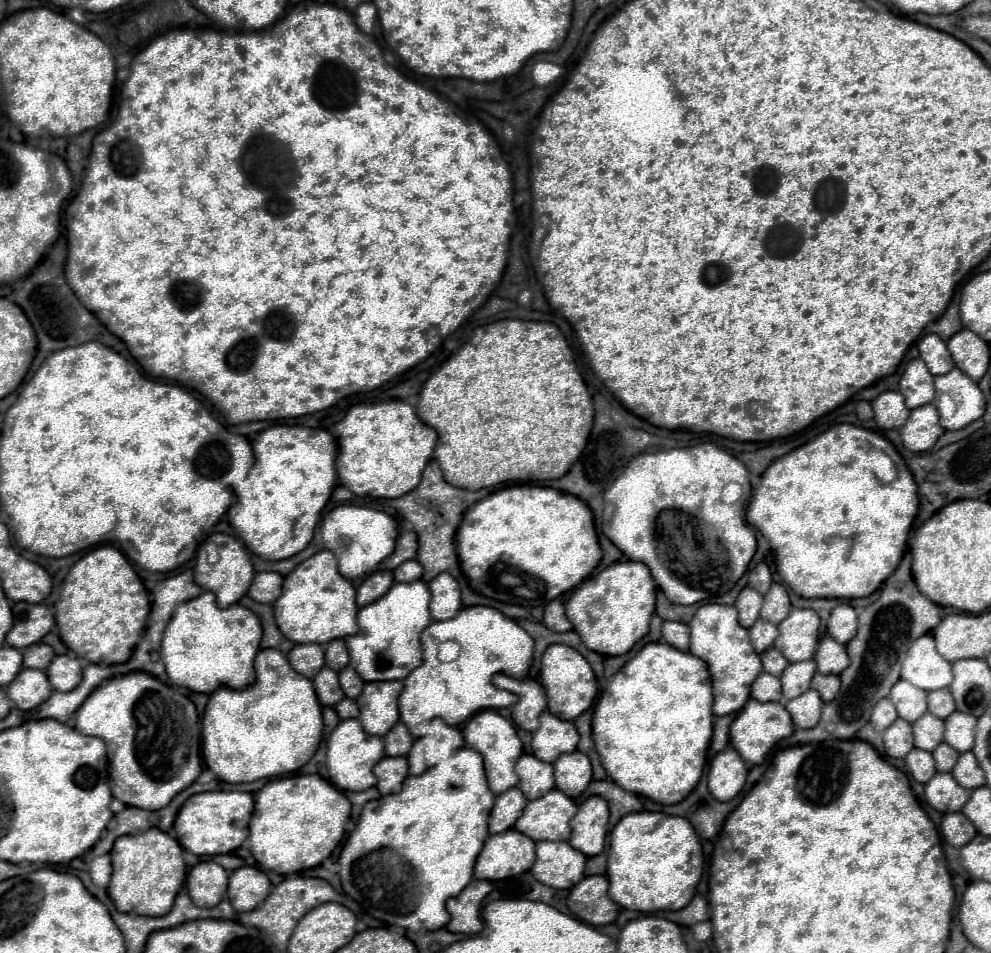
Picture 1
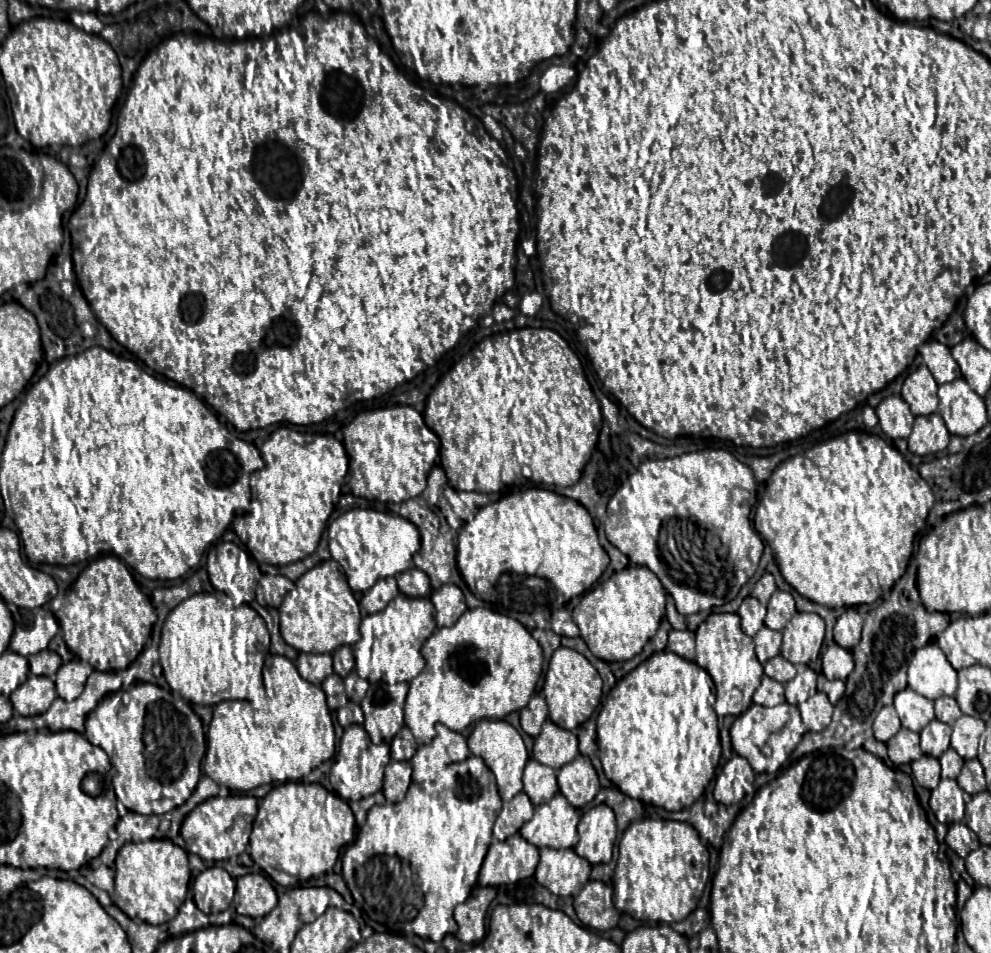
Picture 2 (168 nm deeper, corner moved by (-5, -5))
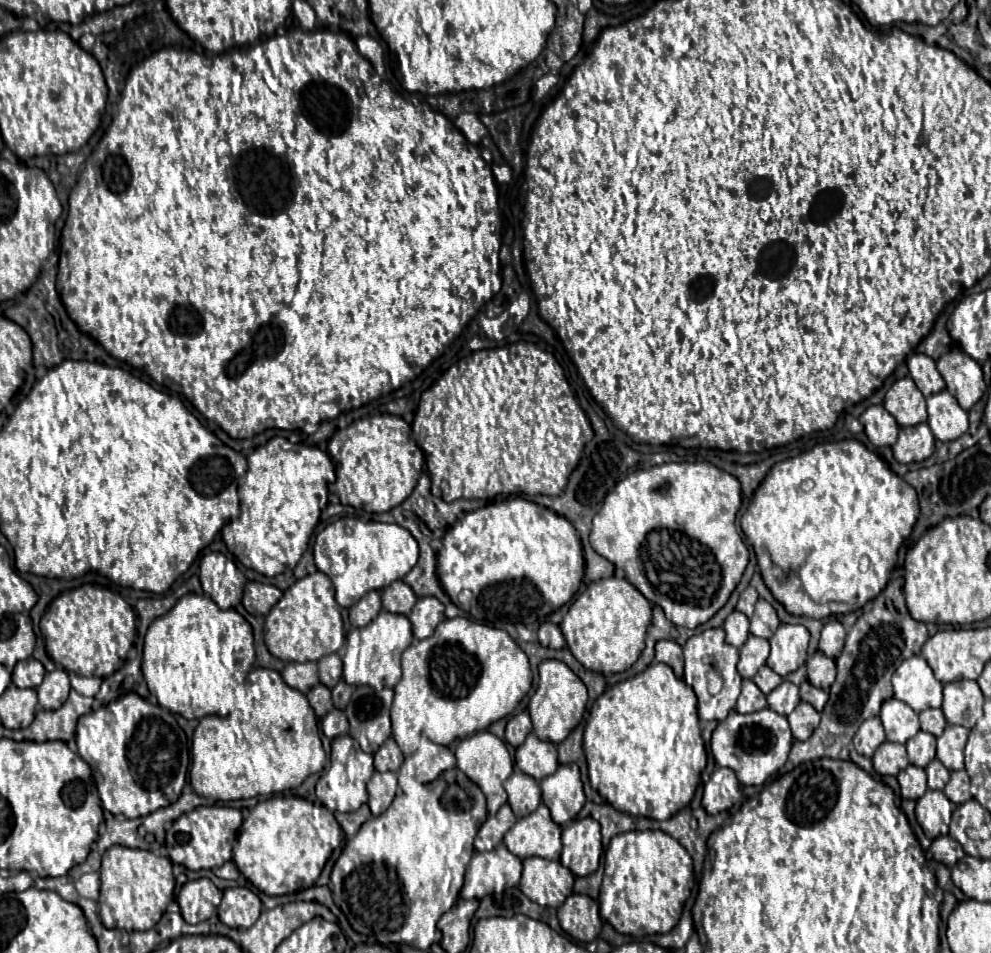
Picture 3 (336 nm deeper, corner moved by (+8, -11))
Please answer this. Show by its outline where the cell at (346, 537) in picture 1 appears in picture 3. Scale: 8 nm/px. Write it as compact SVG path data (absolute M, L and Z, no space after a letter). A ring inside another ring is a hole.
M347 516L328 525L315 540L313 558L317 569L325 573L335 587L335 600L341 608L349 608L371 590L381 590L405 574L419 560L417 540L399 524L383 524Z

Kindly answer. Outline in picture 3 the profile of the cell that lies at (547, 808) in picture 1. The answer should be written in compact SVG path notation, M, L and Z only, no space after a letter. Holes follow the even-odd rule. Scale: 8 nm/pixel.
M539 804L535 812L517 820L517 824L505 834L503 844L517 858L539 856L547 860L559 860L561 826L551 820L549 808Z

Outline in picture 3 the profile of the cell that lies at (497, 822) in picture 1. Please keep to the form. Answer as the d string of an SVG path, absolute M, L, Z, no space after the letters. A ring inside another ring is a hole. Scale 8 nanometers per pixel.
M505 804L501 806L501 810L495 816L489 816L485 820L485 824L479 828L477 836L475 836L475 850L477 852L485 852L485 850L493 850L497 844L501 844L505 832L517 822L515 814L511 812L511 806Z

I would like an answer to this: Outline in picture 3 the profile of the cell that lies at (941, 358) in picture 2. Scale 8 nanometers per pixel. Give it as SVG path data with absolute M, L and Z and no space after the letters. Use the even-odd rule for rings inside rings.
M911 354L907 358L907 368L909 368L909 376L913 378L913 382L923 392L925 398L931 394L937 394L939 390L945 388L945 382L943 382L941 374L937 372L933 358L929 358L925 354Z

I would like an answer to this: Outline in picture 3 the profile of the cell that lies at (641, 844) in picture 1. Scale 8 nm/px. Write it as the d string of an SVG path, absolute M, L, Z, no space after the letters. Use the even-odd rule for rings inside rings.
M633 830L617 834L605 852L605 872L599 896L599 914L615 928L619 934L629 936L649 936L649 934L667 934L679 922L683 905L693 888L693 860L687 850L669 834L661 830Z

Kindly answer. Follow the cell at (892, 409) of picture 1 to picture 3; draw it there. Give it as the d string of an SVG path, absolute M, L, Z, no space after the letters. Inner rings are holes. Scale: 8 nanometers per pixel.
M869 406L859 422L865 428L865 434L873 446L893 446L897 440L899 424L883 406Z

